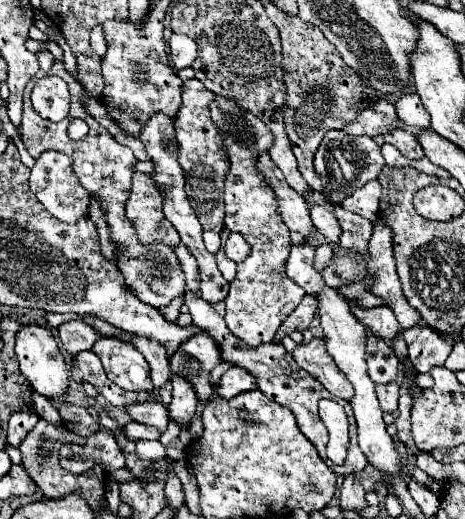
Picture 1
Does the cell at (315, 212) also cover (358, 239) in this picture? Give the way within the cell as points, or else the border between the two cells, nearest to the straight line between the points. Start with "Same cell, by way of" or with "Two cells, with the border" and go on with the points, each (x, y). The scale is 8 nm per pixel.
Two cells, with the border (331, 207), (342, 230), (339, 243)

